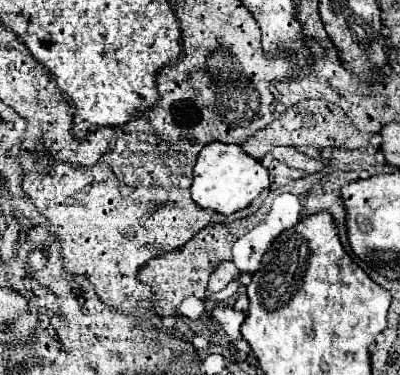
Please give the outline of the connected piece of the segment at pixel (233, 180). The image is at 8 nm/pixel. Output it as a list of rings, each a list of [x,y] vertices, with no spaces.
[[[210,142],[206,144],[194,166],[192,182],[192,200],[206,210],[216,210],[222,214],[232,214],[246,208],[262,190],[270,184],[270,172],[262,166],[260,160],[246,154],[238,144]]]

